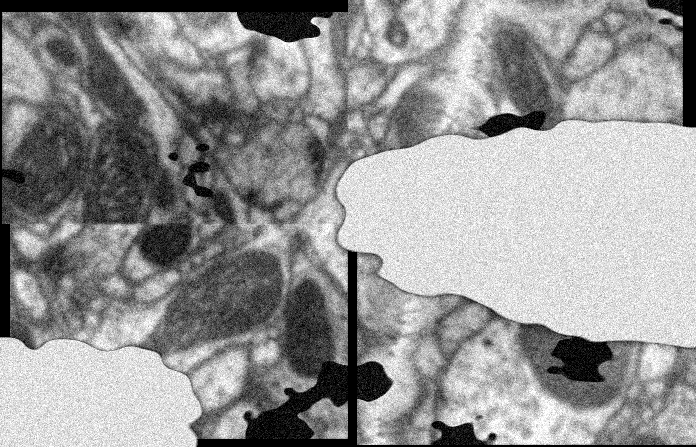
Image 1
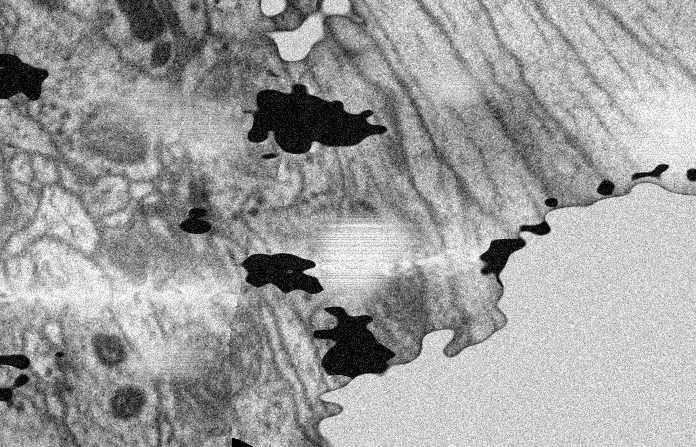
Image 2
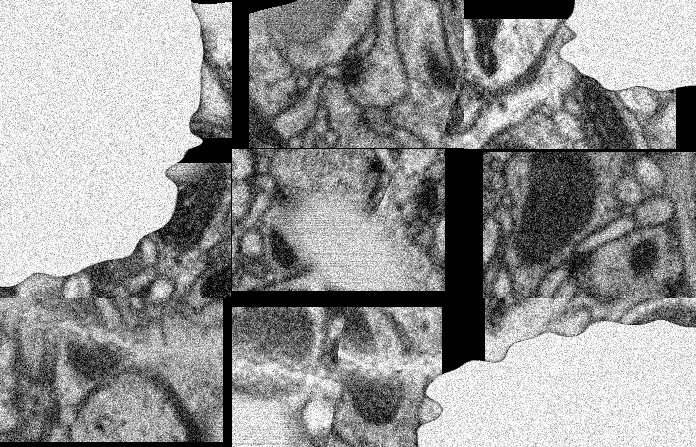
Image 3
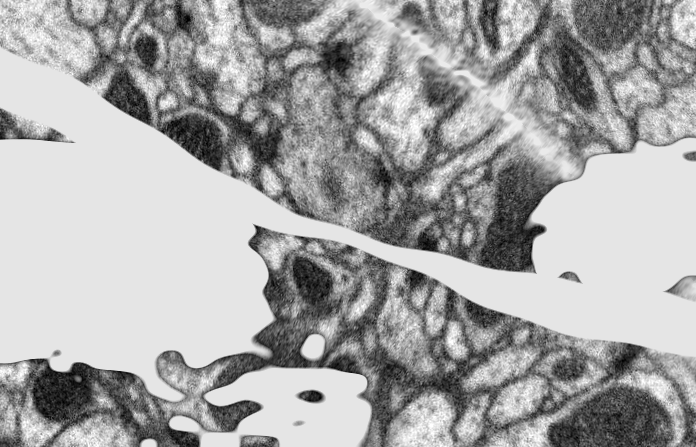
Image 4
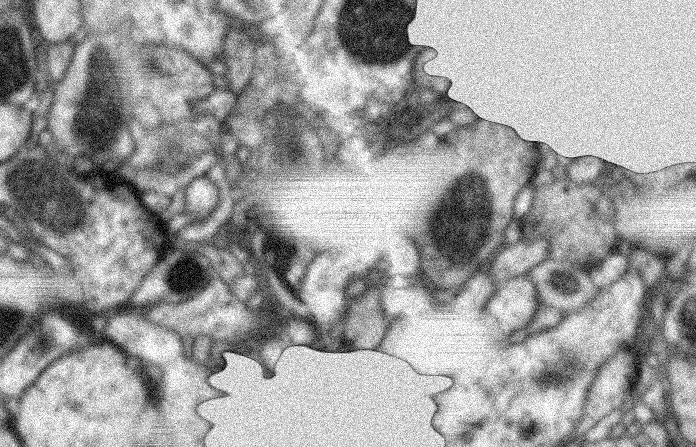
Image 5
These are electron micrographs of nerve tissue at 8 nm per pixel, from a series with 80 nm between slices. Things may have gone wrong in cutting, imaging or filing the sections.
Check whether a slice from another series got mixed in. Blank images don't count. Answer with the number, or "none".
2

